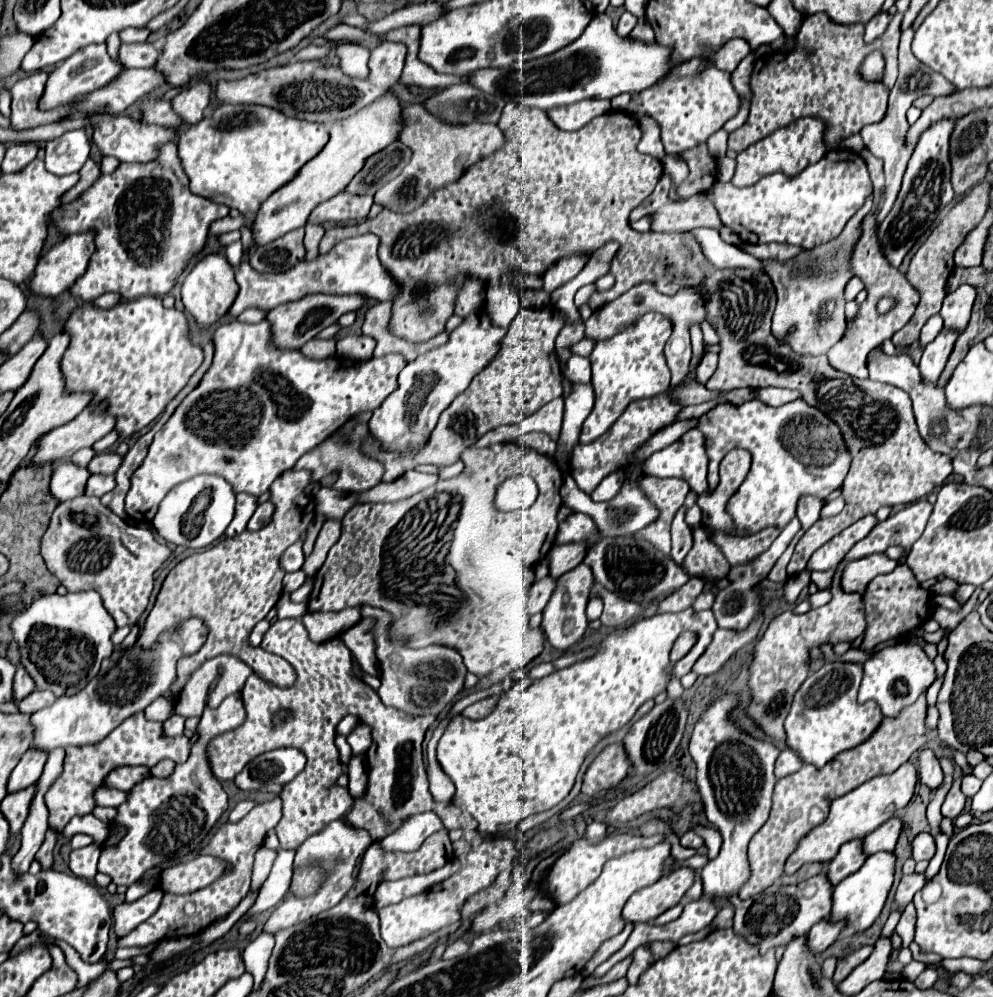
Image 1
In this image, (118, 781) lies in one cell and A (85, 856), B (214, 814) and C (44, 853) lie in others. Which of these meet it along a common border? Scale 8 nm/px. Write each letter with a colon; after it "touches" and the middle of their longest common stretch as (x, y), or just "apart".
A: apart
B: touches (137, 783)
C: apart

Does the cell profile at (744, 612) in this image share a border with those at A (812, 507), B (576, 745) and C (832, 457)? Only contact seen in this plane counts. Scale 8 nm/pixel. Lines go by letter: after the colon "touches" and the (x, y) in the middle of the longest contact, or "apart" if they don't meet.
A: touches (799, 521)
B: touches (714, 618)
C: touches (788, 522)

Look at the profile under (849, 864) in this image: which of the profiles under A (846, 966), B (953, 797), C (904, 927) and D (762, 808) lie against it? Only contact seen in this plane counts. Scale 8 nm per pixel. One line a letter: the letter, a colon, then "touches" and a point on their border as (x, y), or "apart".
A: apart
B: apart
C: apart
D: apart

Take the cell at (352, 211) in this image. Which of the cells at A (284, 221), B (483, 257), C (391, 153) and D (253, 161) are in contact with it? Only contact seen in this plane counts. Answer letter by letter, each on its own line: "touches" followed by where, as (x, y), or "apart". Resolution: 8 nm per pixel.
A: touches (320, 203)
B: touches (350, 222)
C: touches (357, 195)
D: apart

